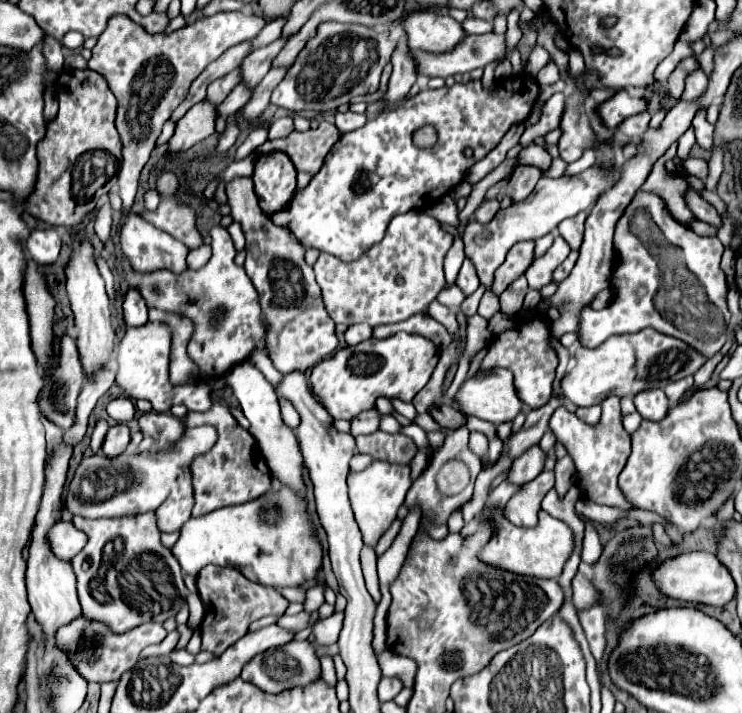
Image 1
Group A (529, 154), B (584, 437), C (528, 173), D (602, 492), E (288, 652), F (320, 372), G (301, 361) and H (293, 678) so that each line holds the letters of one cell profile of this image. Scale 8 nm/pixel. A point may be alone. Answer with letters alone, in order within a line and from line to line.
A
B D
C
E H
F
G

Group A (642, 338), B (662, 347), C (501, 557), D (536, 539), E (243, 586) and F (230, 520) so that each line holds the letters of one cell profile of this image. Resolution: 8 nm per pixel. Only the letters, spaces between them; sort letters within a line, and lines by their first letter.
A B
C D
E
F

